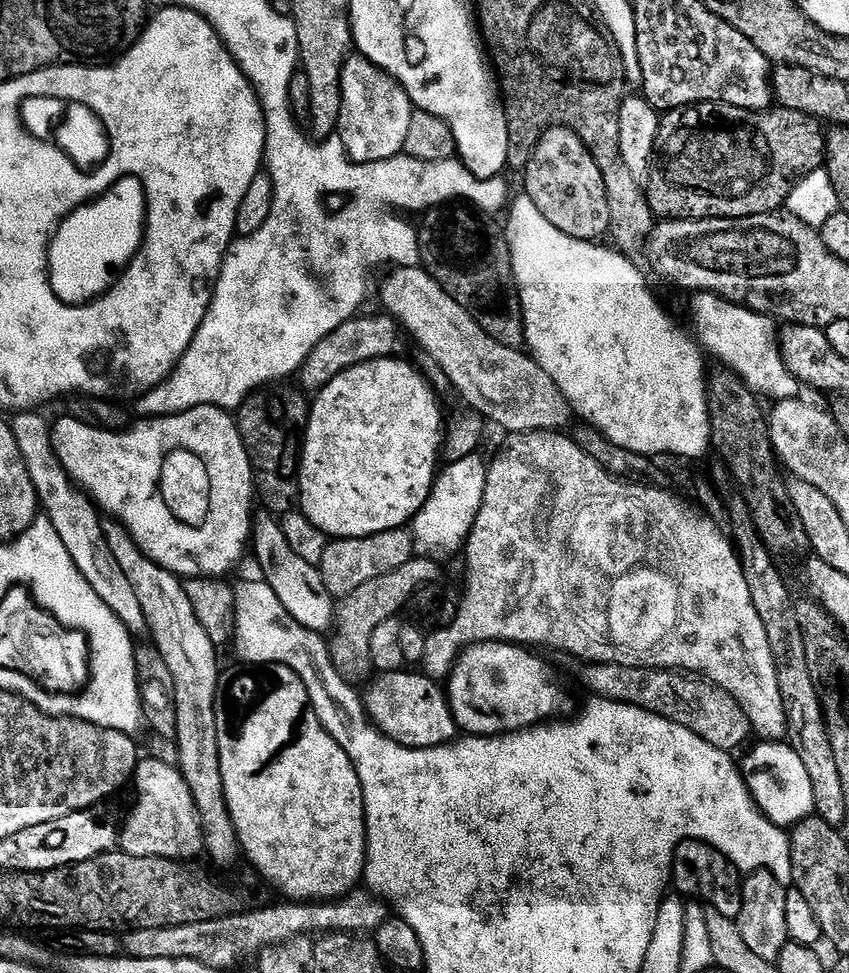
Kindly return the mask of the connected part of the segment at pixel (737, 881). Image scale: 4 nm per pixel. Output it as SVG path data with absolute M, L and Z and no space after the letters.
M682 840L672 855L669 894L674 900L682 900L685 894L694 894L699 902L706 902L708 910L734 920L742 912L740 899L743 886L741 873L719 850L705 844L702 840Z

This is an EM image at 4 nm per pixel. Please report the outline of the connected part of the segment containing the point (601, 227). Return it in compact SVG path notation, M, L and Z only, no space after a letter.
M560 130L556 137L552 134L545 135L542 143L532 151L532 155L527 157L524 168L524 188L523 191L542 210L546 222L550 226L558 226L562 234L572 236L576 240L586 240L589 242L599 241L599 236L607 237L612 227L610 218L610 202L606 194L606 182L598 162L590 154L590 150L582 142L582 138L568 130Z

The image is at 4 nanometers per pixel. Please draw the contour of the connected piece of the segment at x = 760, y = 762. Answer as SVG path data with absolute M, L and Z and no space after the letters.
M760 742L742 760L744 785L748 787L761 812L778 825L794 826L815 813L814 793L810 777L798 754L787 742Z

